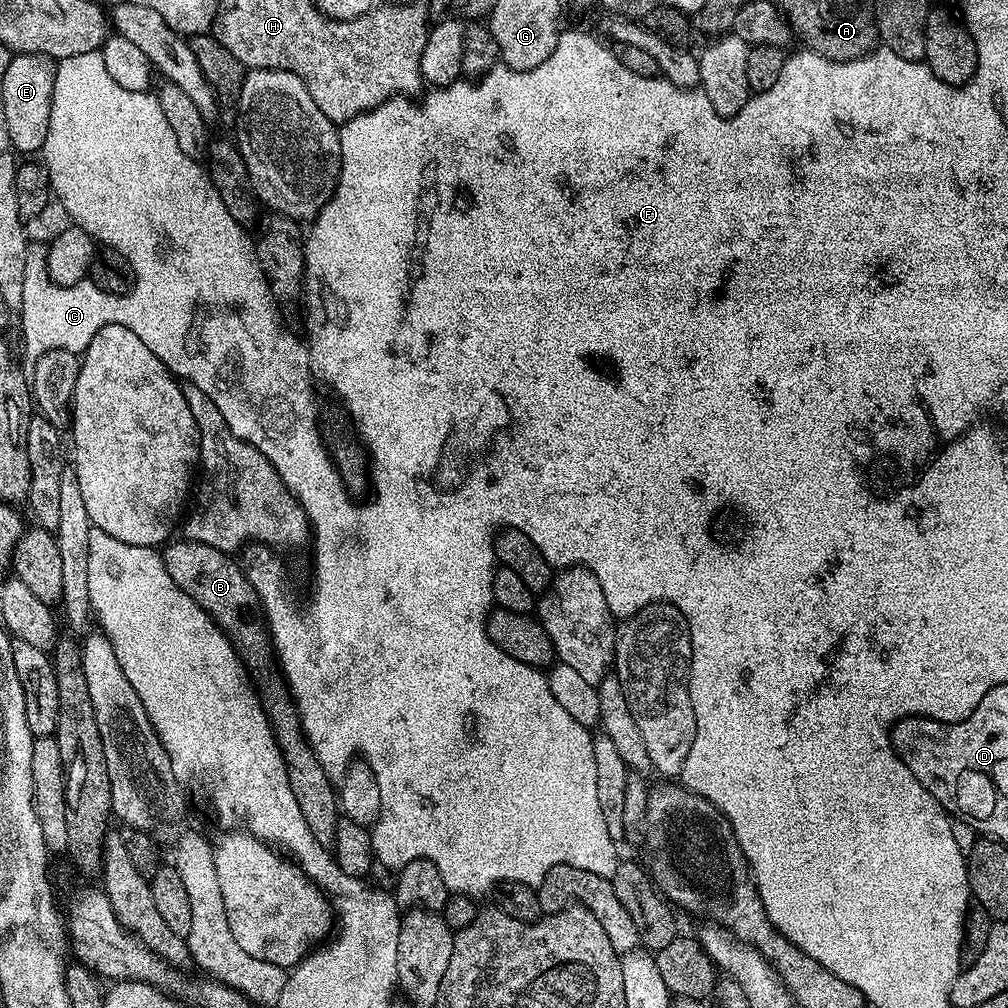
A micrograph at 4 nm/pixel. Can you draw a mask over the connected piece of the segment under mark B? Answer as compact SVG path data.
M179 539L165 543L162 548L168 579L174 582L174 586L178 586L178 590L182 590L182 594L186 594L197 606L206 610L210 619L228 635L233 648L240 653L241 661L249 669L264 668L268 663L273 663L274 649L265 621L258 611L256 591L248 581L247 571L239 563L236 565L227 552L197 540Z

